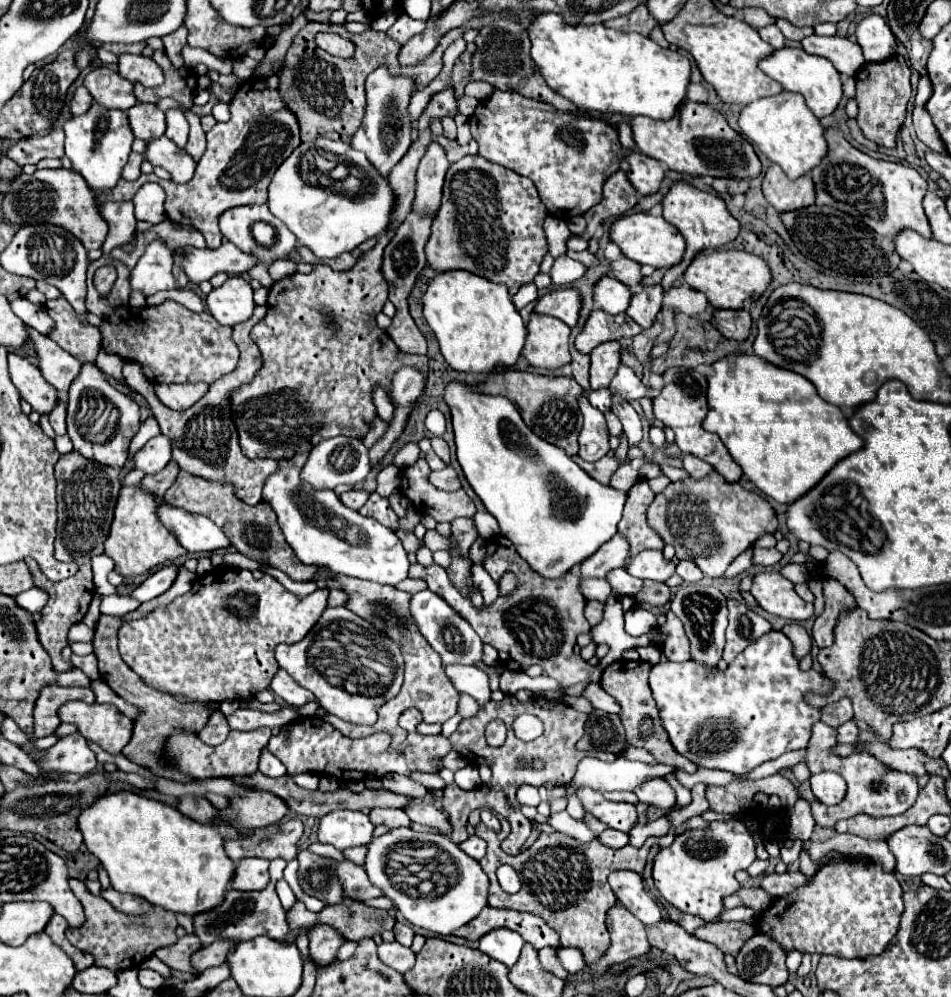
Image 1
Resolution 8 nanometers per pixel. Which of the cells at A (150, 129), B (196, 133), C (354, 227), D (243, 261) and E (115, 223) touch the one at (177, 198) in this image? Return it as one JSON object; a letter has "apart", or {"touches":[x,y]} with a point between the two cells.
{"A":"apart","B":{"touches":[204,149]},"C":{"touches":[276,169]},"D":{"touches":[214,248]},"E":{"touches":[117,201]}}

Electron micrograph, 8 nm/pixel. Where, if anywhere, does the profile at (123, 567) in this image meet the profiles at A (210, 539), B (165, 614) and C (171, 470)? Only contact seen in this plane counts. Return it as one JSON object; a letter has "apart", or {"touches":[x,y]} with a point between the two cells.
{"A":{"touches":[168,529]},"B":"apart","C":{"touches":[149,493]}}

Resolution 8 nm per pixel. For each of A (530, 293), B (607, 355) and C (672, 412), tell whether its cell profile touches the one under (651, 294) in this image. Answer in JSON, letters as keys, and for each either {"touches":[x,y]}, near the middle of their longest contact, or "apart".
{"A":"apart","B":"apart","C":"apart"}

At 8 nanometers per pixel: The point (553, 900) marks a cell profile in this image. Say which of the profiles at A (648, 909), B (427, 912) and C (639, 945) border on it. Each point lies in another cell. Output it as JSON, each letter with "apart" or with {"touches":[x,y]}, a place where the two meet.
{"A":{"touches":[617,870]},"B":{"touches":[488,880]},"C":{"touches":[609,935]}}

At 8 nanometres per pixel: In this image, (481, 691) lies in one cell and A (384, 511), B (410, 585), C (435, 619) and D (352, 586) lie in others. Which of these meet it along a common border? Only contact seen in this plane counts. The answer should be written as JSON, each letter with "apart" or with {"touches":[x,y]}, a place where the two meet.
{"A":"apart","B":"apart","C":{"touches":[460,664]},"D":{"touches":[451,680]}}

